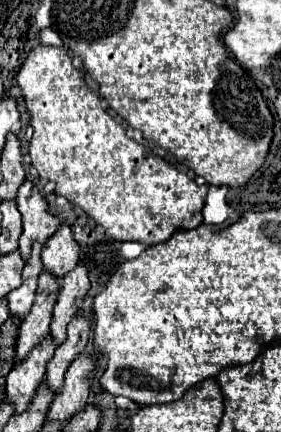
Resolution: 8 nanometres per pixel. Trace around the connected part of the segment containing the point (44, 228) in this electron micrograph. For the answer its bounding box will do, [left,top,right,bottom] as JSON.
[17,180,59,258]

